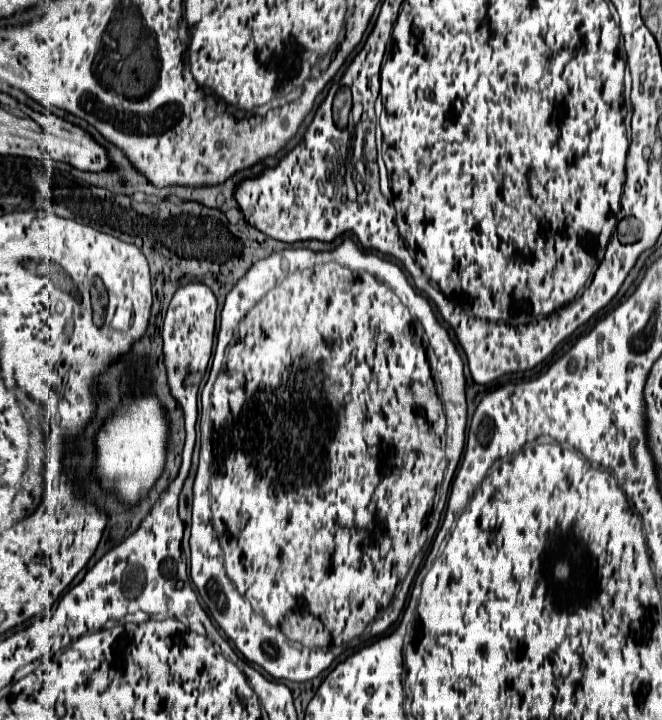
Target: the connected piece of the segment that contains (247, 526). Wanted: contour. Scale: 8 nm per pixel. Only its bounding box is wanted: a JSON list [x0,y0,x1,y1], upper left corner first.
[189,237,468,682]

